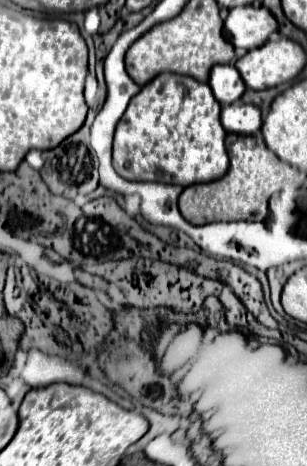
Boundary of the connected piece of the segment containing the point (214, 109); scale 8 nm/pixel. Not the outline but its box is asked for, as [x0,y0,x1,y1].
[112,73,228,187]

